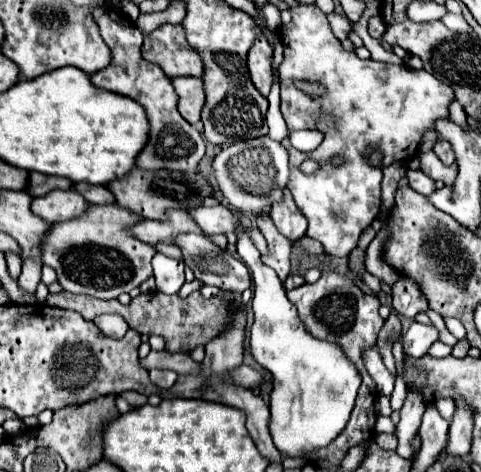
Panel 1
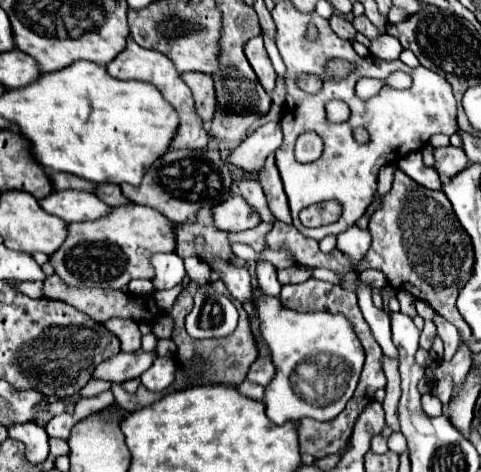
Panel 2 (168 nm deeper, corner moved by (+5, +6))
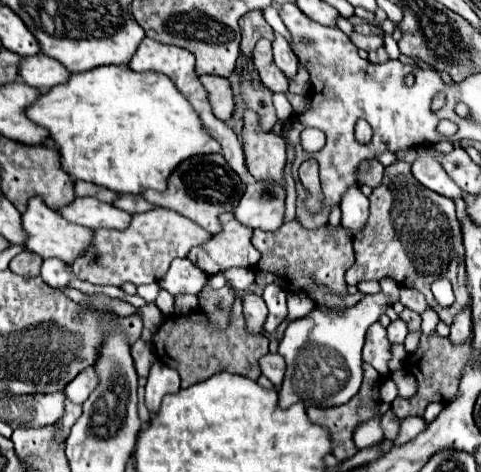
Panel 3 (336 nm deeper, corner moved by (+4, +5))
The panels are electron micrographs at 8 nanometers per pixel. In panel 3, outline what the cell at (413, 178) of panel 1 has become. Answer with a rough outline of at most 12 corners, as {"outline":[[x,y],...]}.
{"outline":[[425,151],[413,163],[413,177],[427,189],[451,199],[461,189]]}

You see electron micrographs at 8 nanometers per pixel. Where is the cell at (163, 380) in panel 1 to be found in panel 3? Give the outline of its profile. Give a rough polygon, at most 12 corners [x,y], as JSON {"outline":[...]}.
{"outline":[[155,361],[145,385],[149,413],[179,391],[177,371]]}

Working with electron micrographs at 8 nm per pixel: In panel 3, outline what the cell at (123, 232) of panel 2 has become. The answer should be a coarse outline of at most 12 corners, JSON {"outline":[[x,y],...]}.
{"outline":[[171,209],[95,229],[69,267],[93,285],[159,281],[211,235]]}

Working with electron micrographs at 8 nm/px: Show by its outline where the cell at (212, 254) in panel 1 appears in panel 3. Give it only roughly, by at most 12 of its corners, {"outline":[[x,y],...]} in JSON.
{"outline":[[245,293],[243,313],[247,327],[261,333],[267,317],[265,301]]}

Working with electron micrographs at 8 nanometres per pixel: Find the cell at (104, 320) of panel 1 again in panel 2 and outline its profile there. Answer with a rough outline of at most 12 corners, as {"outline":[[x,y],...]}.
{"outline":[[112,318],[106,328],[122,342],[122,352],[140,348],[138,324]]}

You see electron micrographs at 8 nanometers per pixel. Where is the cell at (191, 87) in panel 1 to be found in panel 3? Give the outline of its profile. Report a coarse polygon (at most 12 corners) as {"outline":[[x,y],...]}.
{"outline":[[215,75],[199,81],[209,95],[213,115],[231,117],[235,105],[229,81]]}

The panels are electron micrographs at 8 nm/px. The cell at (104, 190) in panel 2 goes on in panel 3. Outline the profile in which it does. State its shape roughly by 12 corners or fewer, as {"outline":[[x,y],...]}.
{"outline":[[119,195],[113,203],[127,213],[143,213],[155,205],[141,195]]}

